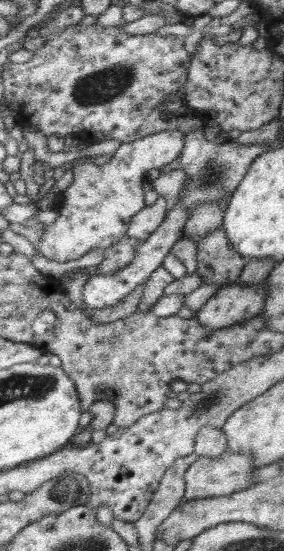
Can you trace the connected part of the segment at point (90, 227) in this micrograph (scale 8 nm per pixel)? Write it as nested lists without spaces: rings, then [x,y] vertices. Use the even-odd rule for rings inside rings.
[[[176,130],[158,132],[122,143],[104,165],[86,161],[73,167],[63,184],[63,195],[59,196],[58,190],[55,190],[46,202],[48,207],[56,208],[58,216],[54,223],[44,227],[41,241],[34,245],[36,253],[65,263],[83,257],[91,249],[106,250],[114,242],[126,237],[129,221],[145,207],[142,194],[143,183],[147,181],[145,172],[160,169],[175,161],[185,145],[184,137],[183,133]]]

